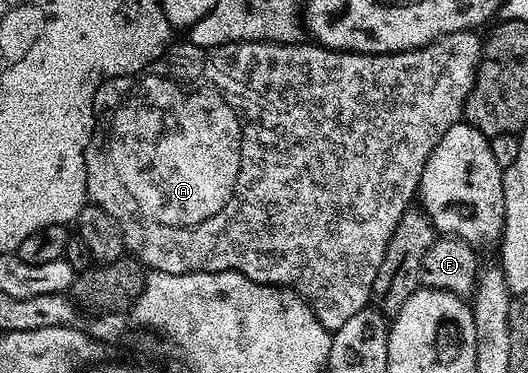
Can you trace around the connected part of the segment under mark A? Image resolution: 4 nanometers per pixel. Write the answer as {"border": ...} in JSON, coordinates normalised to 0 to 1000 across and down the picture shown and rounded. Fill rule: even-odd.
{"border":[[[898,80],[856,86],[792,134],[759,134],[748,145],[670,145],[663,134],[623,134],[600,118],[572,123],[540,113],[434,113],[413,123],[413,145],[398,155],[413,188],[398,188],[398,177],[383,188],[390,209],[375,209],[375,198],[367,198],[360,220],[345,220],[337,198],[318,198],[314,188],[307,198],[271,193],[210,209],[178,249],[178,367],[174,386],[163,397],[165,534],[216,584],[223,619],[231,625],[233,662],[271,716],[301,735],[371,735],[381,724],[407,735],[419,724],[445,724],[479,756],[555,777],[583,812],[589,839],[616,885],[640,885],[652,858],[688,831],[703,807],[720,697],[727,697],[735,643],[758,579],[786,528],[811,418],[826,397],[833,365],[841,365],[841,354],[848,354],[848,343],[877,314],[883,260],[898,231],[905,161],[913,145],[915,105],[902,94]],[[417,161],[447,161],[447,204],[462,204],[462,225],[473,225],[473,241],[511,263],[515,284],[530,300],[530,322],[511,322],[519,359],[489,365],[489,391],[477,391],[477,370],[470,370],[466,402],[458,391],[462,225],[424,193],[417,182]]]}

